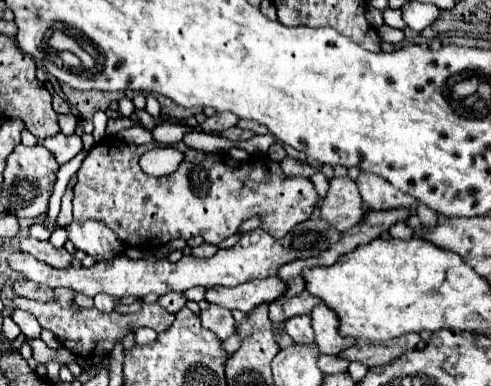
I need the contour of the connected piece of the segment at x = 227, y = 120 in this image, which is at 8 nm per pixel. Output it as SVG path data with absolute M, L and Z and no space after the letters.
M214 113L204 123L200 123L200 127L202 127L202 131L224 131L224 129L234 127L236 121L238 121L238 117L232 113Z

